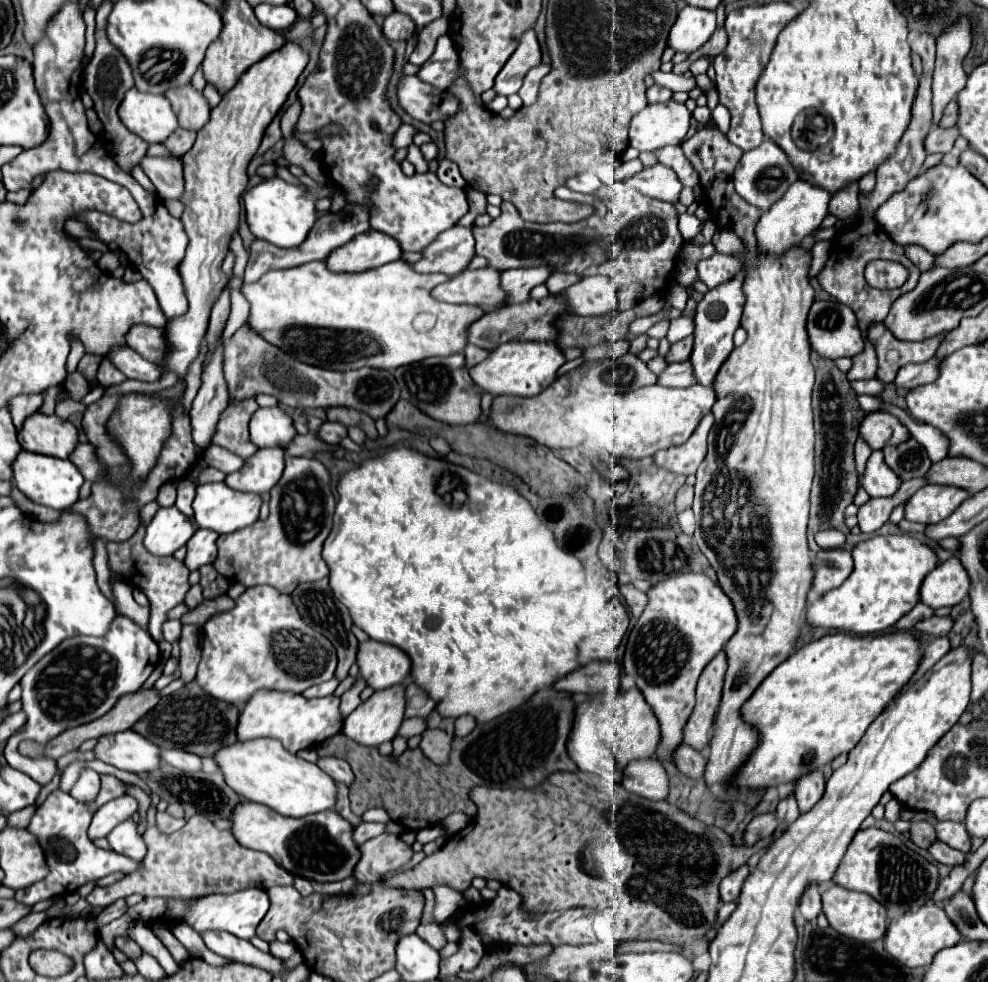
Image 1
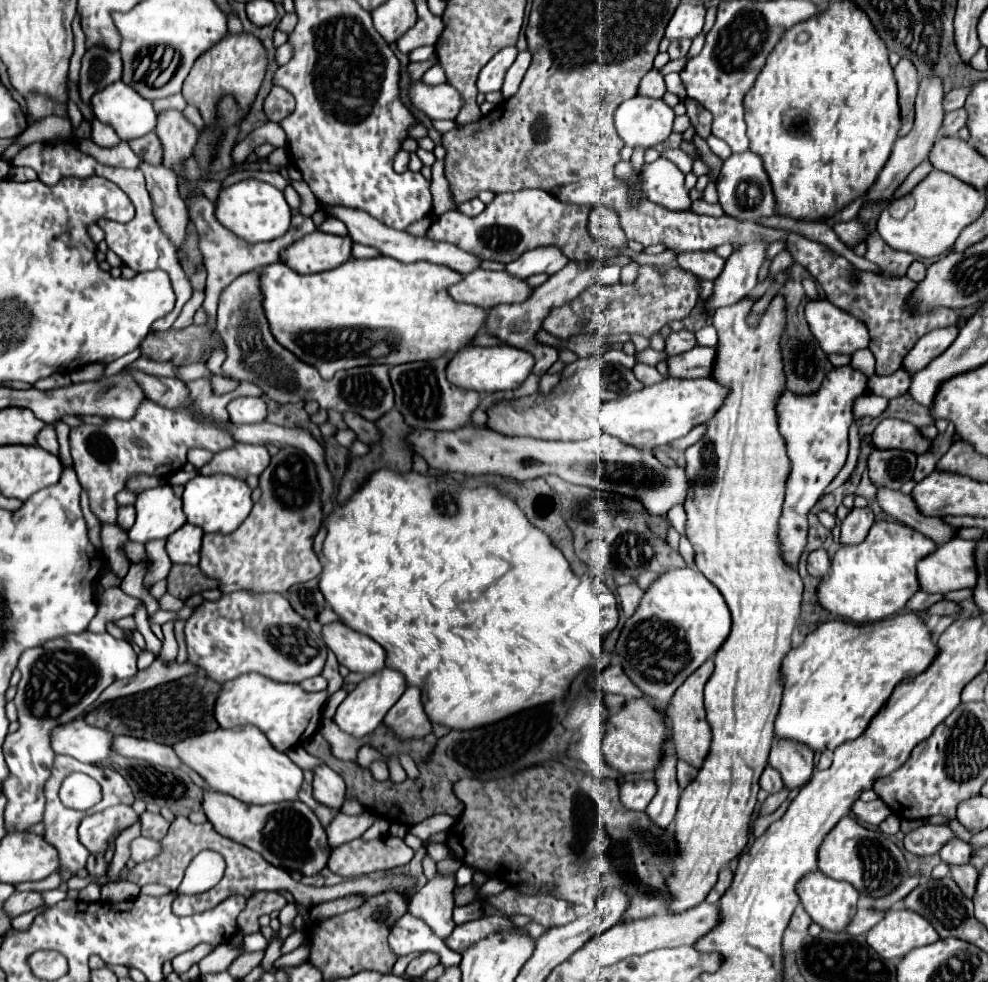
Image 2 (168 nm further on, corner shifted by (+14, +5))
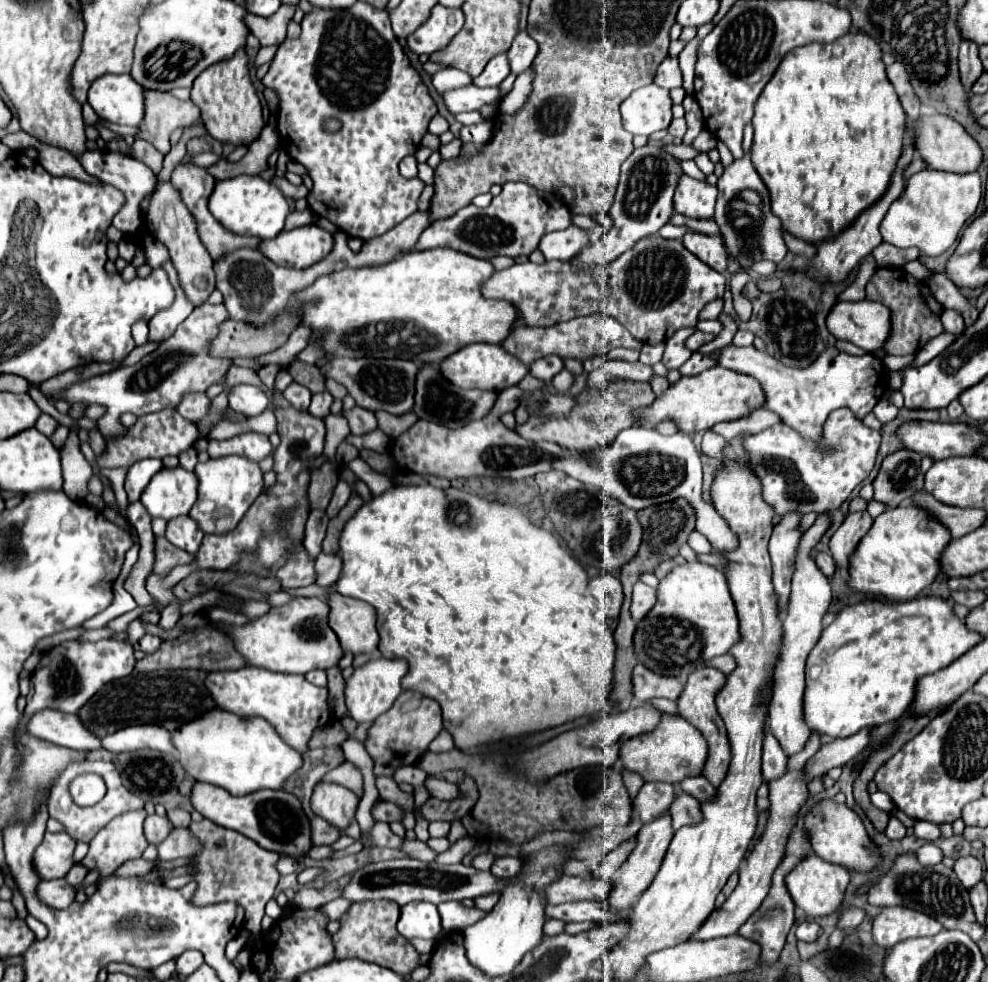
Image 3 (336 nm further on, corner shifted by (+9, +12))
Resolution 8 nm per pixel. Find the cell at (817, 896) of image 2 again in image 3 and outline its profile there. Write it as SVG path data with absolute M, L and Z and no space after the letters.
M812 851L806 853L806 857L784 877L786 889L788 889L794 905L800 911L804 911L808 917L822 917L822 915L830 915L836 909L840 909L848 881L850 881L850 873L844 867L840 867L836 863L828 863Z

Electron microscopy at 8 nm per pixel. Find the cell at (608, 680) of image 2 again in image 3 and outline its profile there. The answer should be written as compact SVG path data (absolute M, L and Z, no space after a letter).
M644 665L634 667L632 683L634 683L634 697L640 703L650 701L654 697L666 697L666 699L676 701L680 697L680 693L684 691L684 679L682 677L660 675L660 673L650 671Z

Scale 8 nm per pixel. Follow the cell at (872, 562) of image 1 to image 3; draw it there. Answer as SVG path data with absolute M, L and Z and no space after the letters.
M916 505L886 509L878 515L850 557L850 587L870 597L908 601L926 589L940 573L940 555L952 541L950 531L930 511Z

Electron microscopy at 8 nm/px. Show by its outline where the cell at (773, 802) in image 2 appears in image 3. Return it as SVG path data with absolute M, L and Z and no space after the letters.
M864 727L856 735L850 735L846 739L834 739L828 745L822 745L814 759L810 759L806 767L806 777L814 779L828 773L832 767L844 767L850 759L860 755L870 745L872 729L874 727Z

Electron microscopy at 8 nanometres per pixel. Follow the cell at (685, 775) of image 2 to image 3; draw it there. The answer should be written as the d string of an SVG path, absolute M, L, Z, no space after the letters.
M694 777L694 779L684 779L682 781L682 791L692 795L694 799L698 799L700 803L706 803L706 801L712 801L716 797L716 789L710 785L708 779L704 777Z

